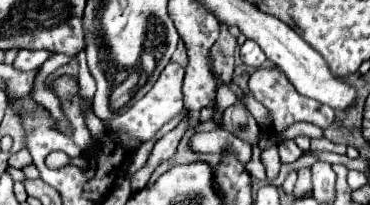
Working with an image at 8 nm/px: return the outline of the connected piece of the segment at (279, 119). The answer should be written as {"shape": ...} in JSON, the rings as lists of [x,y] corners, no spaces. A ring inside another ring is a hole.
{"shape":[[[278,67],[274,69],[256,69],[256,73],[253,73],[248,80],[248,90],[252,93],[254,98],[266,105],[266,109],[270,111],[270,119],[272,119],[272,129],[274,133],[280,137],[292,123],[296,121],[308,121],[308,123],[314,123],[322,129],[330,127],[334,121],[336,121],[336,113],[332,107],[328,105],[320,105],[318,101],[312,101],[312,99],[306,99],[302,97],[290,81],[286,81],[286,75],[282,75],[282,71]]]}

